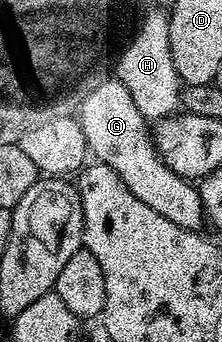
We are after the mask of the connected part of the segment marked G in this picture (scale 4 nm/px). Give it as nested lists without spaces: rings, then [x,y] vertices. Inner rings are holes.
[[[103,79],[99,85],[84,92],[82,97],[83,102],[80,105],[78,102],[77,105],[77,119],[81,123],[81,131],[85,131],[90,156],[98,164],[112,169],[121,179],[121,183],[125,183],[125,187],[129,187],[129,191],[133,191],[133,195],[141,199],[141,203],[145,203],[145,207],[153,207],[157,215],[165,215],[165,219],[169,219],[169,223],[177,223],[177,227],[198,230],[199,224],[203,225],[205,221],[199,190],[188,178],[177,175],[159,158],[148,130],[147,133],[144,130],[147,126],[145,118],[130,97],[126,85],[118,79]]]

